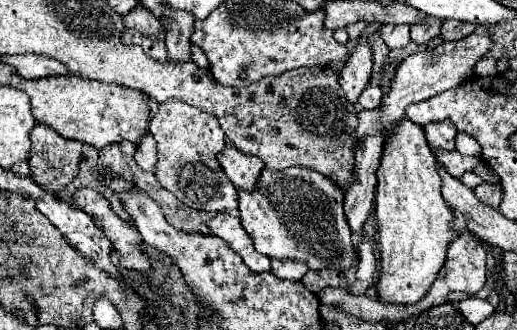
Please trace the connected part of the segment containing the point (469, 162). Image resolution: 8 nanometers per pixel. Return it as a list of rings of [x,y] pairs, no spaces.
[[[438,150],[436,158],[438,158],[438,162],[442,162],[446,166],[448,174],[454,176],[454,178],[462,178],[464,172],[470,172],[480,162],[478,156],[464,156],[464,154],[456,152],[456,150],[454,152]]]

